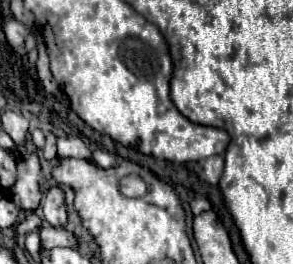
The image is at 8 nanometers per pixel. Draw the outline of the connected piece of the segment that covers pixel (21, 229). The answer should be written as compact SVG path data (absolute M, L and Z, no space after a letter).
M30 211L24 215L24 221L16 225L16 231L18 233L30 233L30 231L36 231L38 227L40 227L40 217L34 211Z

